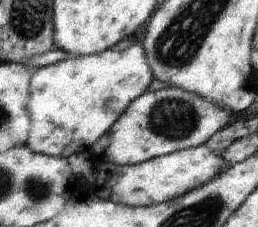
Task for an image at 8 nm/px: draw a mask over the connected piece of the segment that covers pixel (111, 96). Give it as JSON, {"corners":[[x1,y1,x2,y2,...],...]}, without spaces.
{"corners":[[135,42,132,47,123,51,110,50,89,56,75,56,58,63,33,71,28,87,28,103,26,111,30,117,30,135,26,139,26,147,34,153,67,159,75,153,91,149,92,145,116,123,119,115,136,97,146,93,154,75,146,63,144,46]]}

